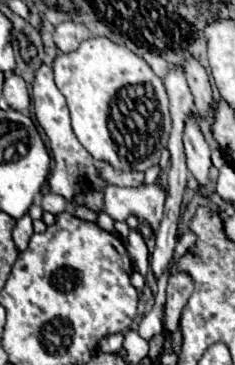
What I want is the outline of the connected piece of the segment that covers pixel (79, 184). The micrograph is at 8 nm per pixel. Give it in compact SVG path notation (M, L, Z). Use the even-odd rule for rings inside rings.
M41 64L41 68L35 74L35 82L33 82L33 108L35 108L35 116L39 126L45 130L47 138L49 138L49 146L53 152L53 172L49 176L49 190L53 194L63 196L73 208L85 206L93 212L103 212L103 196L105 196L105 188L107 186L137 186L137 180L143 180L145 174L131 170L131 172L123 172L123 170L115 170L111 164L95 160L75 138L73 130L71 130L71 122L69 122L69 110L67 110L67 102L65 96L57 90L55 82L53 82L53 70L51 66Z

